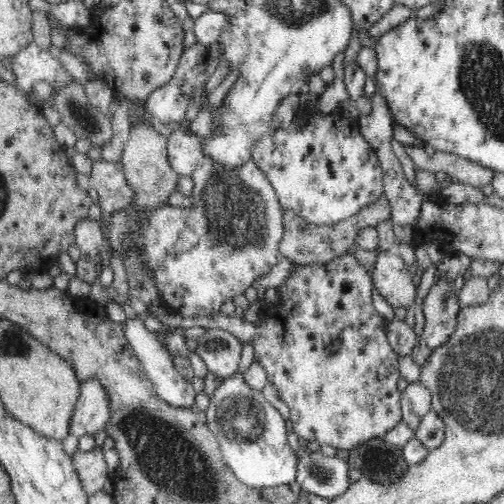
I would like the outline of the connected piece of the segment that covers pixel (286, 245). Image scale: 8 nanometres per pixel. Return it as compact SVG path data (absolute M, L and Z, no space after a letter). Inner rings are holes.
M383 191L374 202L362 206L362 210L358 210L353 217L348 217L345 221L330 223L306 222L294 211L288 210L284 210L282 218L284 218L284 236L279 252L294 265L310 265L327 263L332 259L341 257L343 254L354 251L358 233L366 228L382 226L382 222L390 222L392 207L390 207L388 195Z

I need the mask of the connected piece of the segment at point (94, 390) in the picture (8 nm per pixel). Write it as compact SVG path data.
M97 378L84 379L69 422L70 435L78 439L86 435L95 436L100 430L106 430L110 417L112 409L108 391Z

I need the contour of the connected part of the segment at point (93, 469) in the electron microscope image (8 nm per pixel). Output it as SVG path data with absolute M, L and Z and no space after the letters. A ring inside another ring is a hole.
M101 448L74 454L73 464L77 476L89 496L103 491L105 482L112 479L108 474L103 454L104 450Z

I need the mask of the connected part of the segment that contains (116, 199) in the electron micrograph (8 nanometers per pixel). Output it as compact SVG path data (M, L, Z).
M100 161L93 162L89 175L92 187L99 196L101 212L120 210L130 205L136 196L136 191L126 180L123 164L120 162Z

